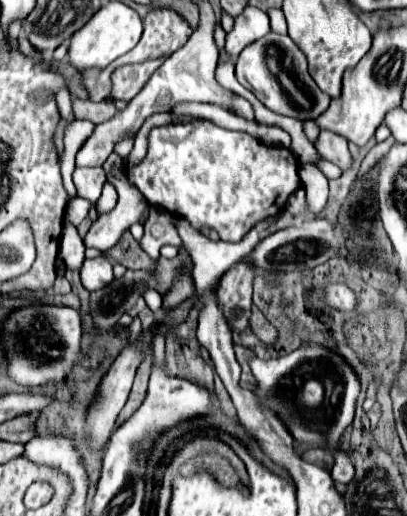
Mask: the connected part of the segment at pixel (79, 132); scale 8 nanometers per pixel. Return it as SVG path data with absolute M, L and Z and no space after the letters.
M74 121L72 125L68 125L66 135L64 135L64 157L62 157L62 177L64 177L64 187L70 193L70 197L76 197L76 189L72 183L72 171L74 171L74 157L78 153L78 149L84 145L84 141L92 135L94 131L94 123L90 121Z

